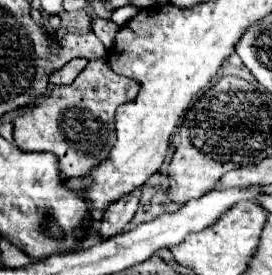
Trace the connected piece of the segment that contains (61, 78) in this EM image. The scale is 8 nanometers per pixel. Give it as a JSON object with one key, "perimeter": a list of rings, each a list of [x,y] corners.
{"perimeter":[[[75,58],[73,62],[67,62],[61,70],[53,72],[49,82],[51,84],[71,84],[77,78],[77,74],[87,66],[87,62],[89,60],[85,60],[85,58]]]}

